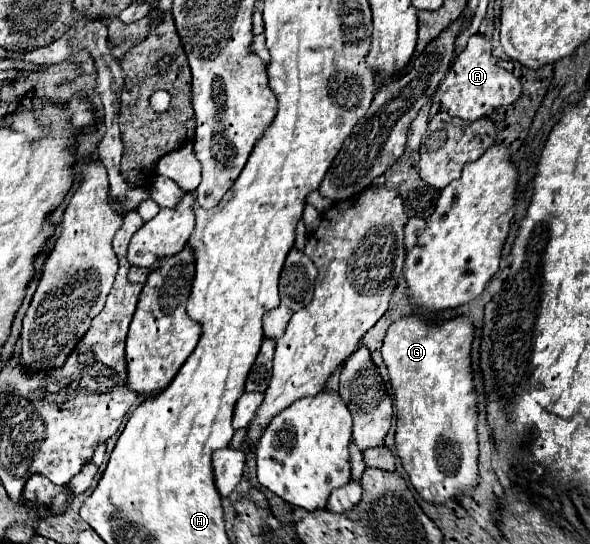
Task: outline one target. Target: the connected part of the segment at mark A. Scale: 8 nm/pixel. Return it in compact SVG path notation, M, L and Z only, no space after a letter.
M474 34L474 38L468 40L466 50L454 60L450 72L440 84L438 96L440 96L440 110L448 112L450 116L462 118L462 120L480 120L484 116L490 116L500 106L514 104L522 94L520 80L508 72L506 68L500 68L496 60L492 58L492 44L480 34Z

